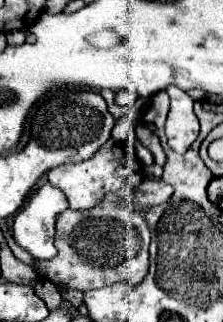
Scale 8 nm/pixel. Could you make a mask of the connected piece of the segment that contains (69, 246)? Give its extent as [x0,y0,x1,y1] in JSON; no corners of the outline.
[33,193,149,291]

